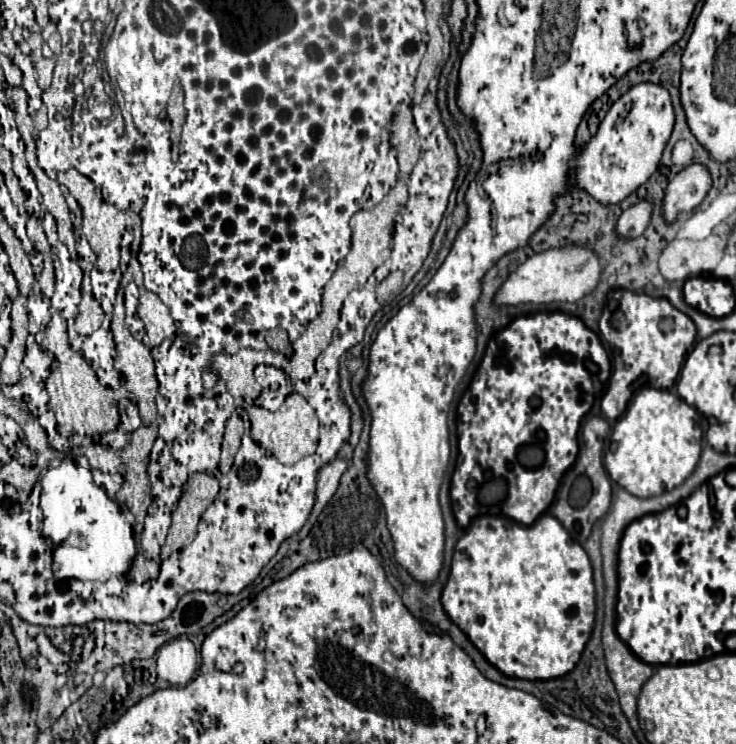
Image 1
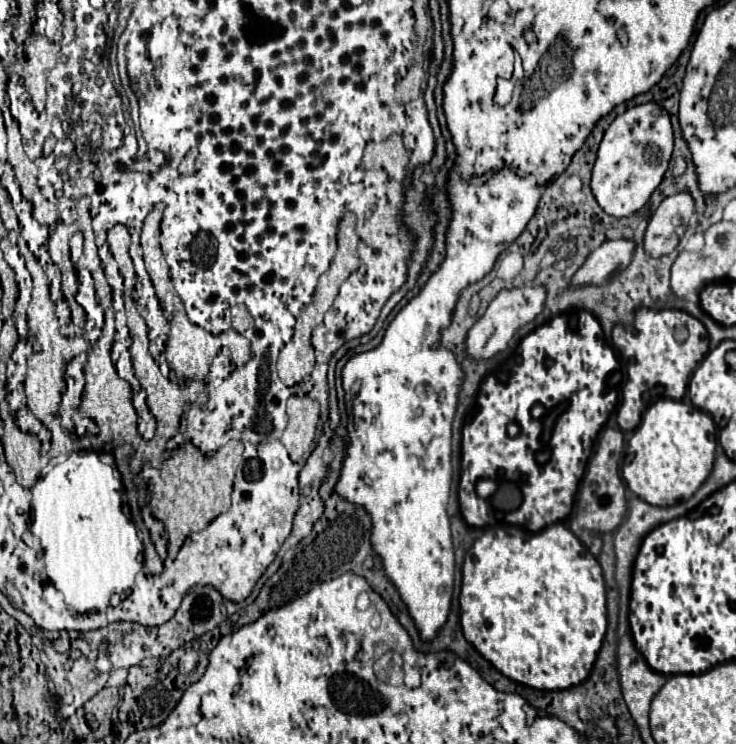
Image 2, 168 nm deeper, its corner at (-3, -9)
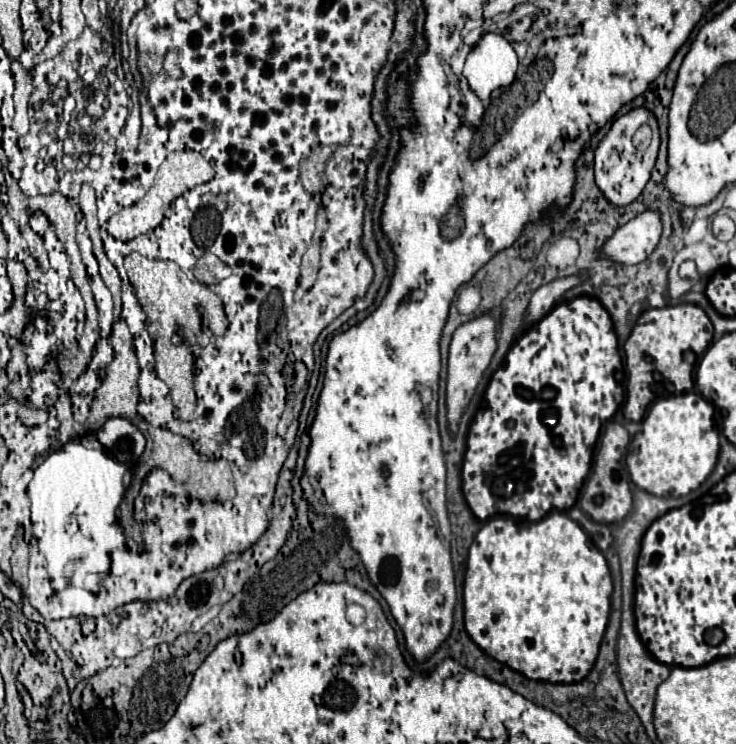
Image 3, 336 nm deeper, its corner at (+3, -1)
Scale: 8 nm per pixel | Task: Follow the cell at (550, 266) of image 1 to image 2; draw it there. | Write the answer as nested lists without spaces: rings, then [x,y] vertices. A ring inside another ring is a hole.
[[[522,285],[522,287],[512,287],[512,289],[504,289],[500,291],[492,303],[488,305],[488,309],[484,311],[484,315],[474,323],[474,327],[468,333],[468,341],[466,341],[466,349],[470,357],[476,359],[488,359],[492,355],[496,355],[498,351],[504,351],[508,341],[512,339],[512,335],[518,331],[518,327],[530,323],[538,313],[544,311],[546,305],[546,285]]]

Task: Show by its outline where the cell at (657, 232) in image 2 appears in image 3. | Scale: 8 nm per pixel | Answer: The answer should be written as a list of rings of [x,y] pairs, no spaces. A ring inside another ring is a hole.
[[[648,209],[618,227],[600,247],[600,255],[620,265],[638,265],[656,249],[660,233],[660,215]]]

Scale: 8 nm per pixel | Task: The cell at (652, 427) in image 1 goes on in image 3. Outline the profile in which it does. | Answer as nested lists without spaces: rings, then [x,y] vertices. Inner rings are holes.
[[[692,391],[650,405],[642,419],[642,431],[630,443],[626,465],[640,489],[658,497],[682,497],[706,481],[718,461],[718,453],[720,437],[714,429],[714,405]]]

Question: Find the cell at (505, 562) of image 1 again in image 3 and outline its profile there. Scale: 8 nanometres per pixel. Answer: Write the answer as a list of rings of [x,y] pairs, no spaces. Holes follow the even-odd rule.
[[[552,513],[546,519],[542,519],[540,523],[534,525],[516,525],[514,519],[508,519],[507,516],[497,516],[488,521],[476,535],[470,553],[468,553],[468,565],[466,565],[466,579],[464,579],[464,625],[468,635],[472,637],[472,641],[484,649],[490,657],[498,659],[500,663],[506,663],[508,667],[512,667],[514,671],[526,675],[528,679],[538,679],[538,681],[548,681],[548,683],[578,683],[580,679],[584,679],[598,655],[600,649],[600,641],[604,637],[606,625],[608,625],[608,617],[610,617],[610,595],[612,595],[612,575],[610,575],[610,567],[608,561],[604,559],[604,555],[600,553],[600,549],[594,547],[592,539],[588,537],[588,533],[576,523],[572,521],[568,515],[564,513]],[[540,525],[540,527],[538,527]],[[540,533],[540,541],[534,541],[534,537]]]

